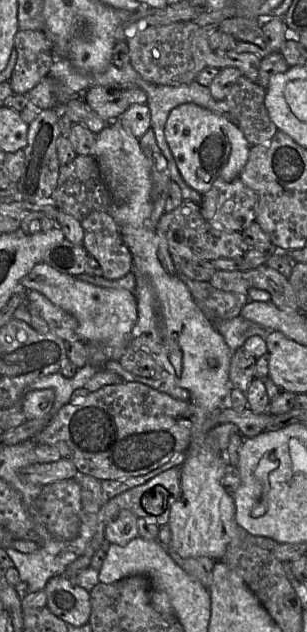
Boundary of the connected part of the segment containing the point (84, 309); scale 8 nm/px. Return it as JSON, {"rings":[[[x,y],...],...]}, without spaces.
{"rings":[[[44,261],[37,263],[20,280],[20,285],[27,290],[36,290],[47,297],[53,304],[73,315],[78,326],[77,338],[83,343],[97,341],[105,343],[108,360],[119,360],[128,346],[129,337],[137,322],[137,304],[135,296],[123,288],[105,288],[62,273]]]}

